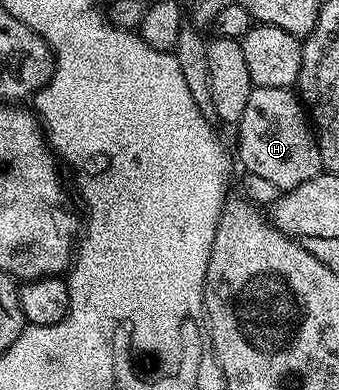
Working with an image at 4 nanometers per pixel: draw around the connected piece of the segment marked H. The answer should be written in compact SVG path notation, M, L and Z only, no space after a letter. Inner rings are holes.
M253 87L238 130L240 159L245 167L243 170L270 181L270 185L274 185L280 192L294 189L321 174L320 145L310 116L295 90L286 87Z

